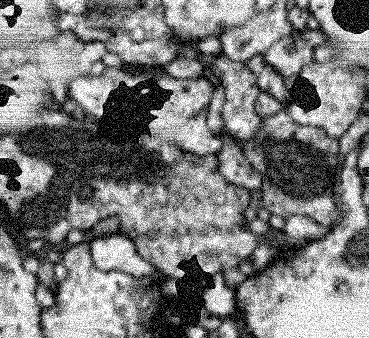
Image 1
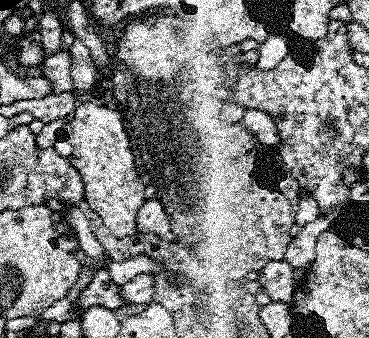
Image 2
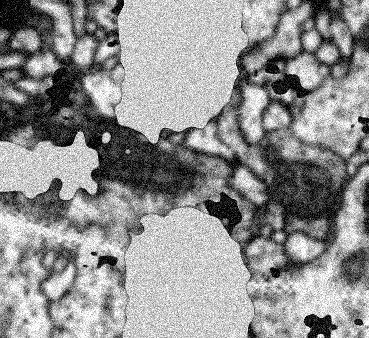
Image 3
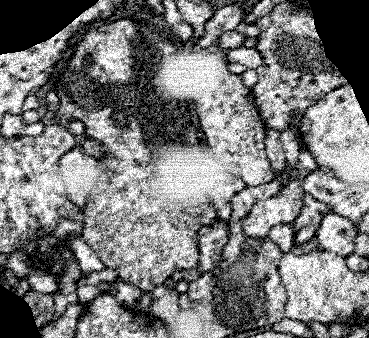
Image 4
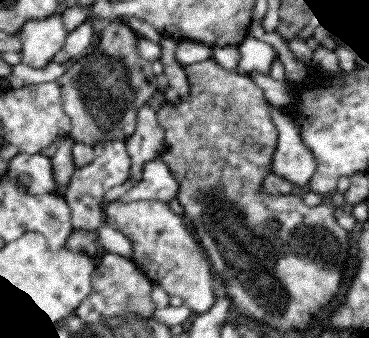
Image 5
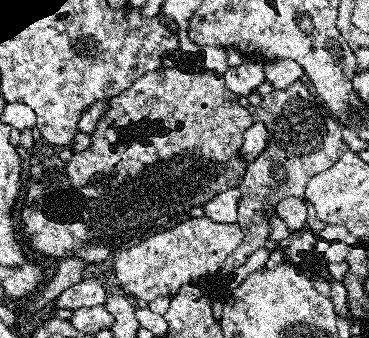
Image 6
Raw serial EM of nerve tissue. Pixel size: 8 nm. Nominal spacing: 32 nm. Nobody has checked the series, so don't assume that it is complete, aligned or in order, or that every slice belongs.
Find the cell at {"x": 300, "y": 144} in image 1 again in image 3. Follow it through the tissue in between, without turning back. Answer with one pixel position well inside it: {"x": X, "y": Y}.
{"x": 304, "y": 181}

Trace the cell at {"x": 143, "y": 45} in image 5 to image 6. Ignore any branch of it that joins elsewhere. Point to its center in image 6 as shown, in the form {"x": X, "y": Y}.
{"x": 281, "y": 73}

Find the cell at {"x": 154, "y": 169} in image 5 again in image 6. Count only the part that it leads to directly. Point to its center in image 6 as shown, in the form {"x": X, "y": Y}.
{"x": 223, "y": 207}

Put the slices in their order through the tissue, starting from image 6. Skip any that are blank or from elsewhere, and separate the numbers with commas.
6, 2, 3, 4, 1, 5

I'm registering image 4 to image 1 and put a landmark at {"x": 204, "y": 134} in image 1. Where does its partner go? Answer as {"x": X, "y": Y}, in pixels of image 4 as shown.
{"x": 226, "y": 195}

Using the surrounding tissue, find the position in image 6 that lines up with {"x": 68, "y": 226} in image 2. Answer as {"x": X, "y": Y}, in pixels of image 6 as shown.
{"x": 239, "y": 288}

